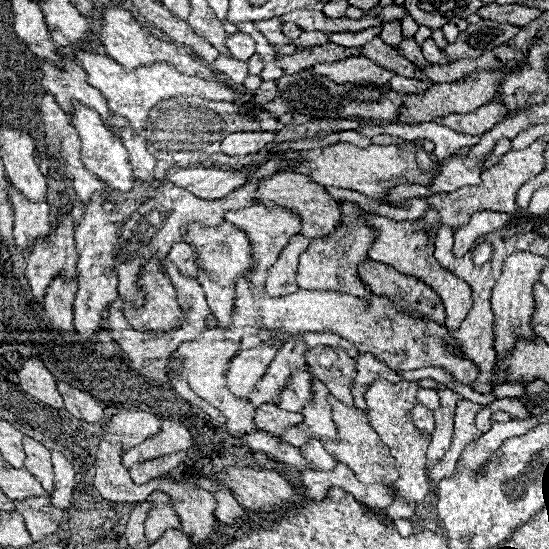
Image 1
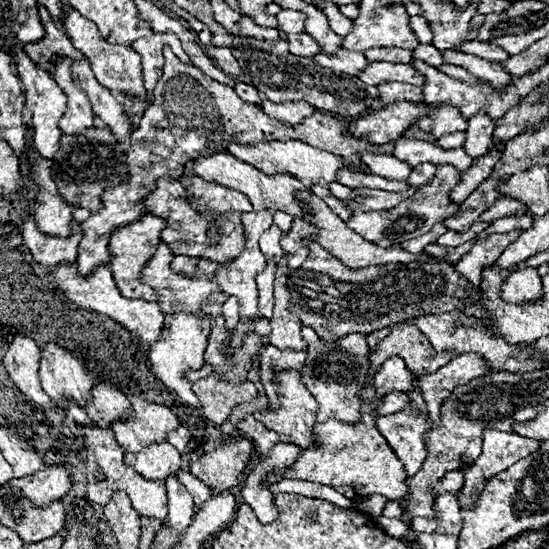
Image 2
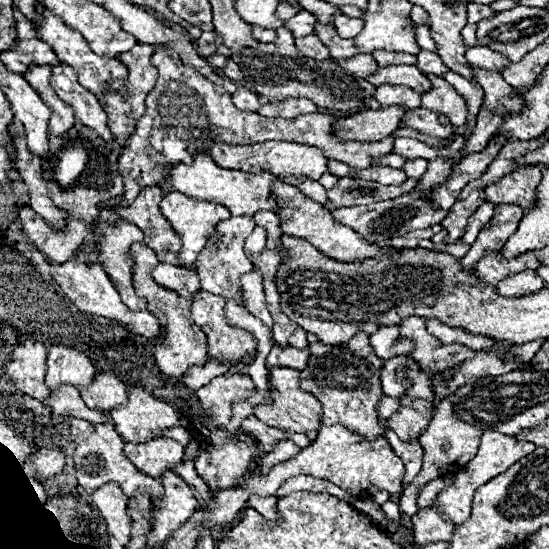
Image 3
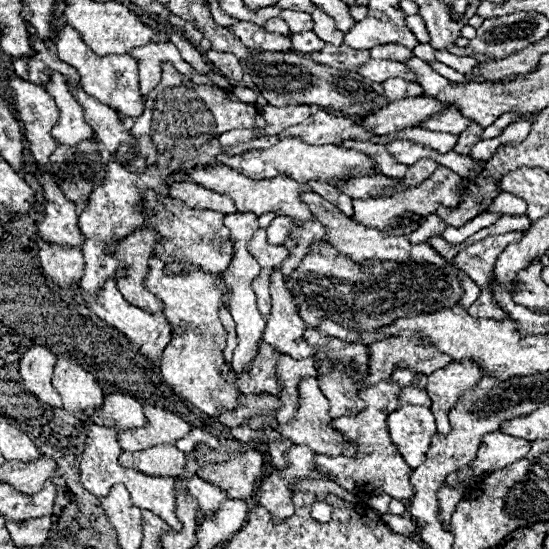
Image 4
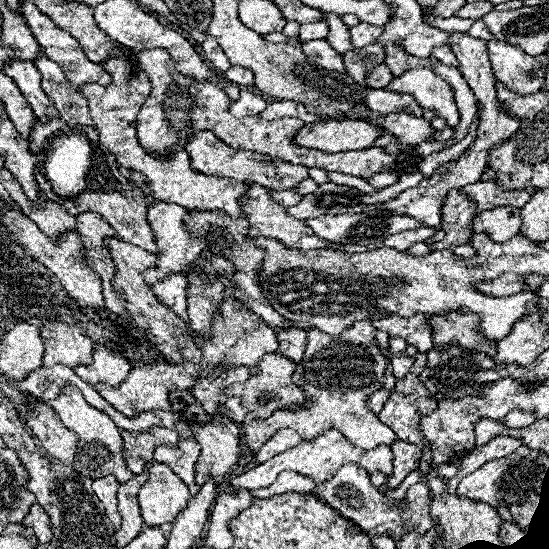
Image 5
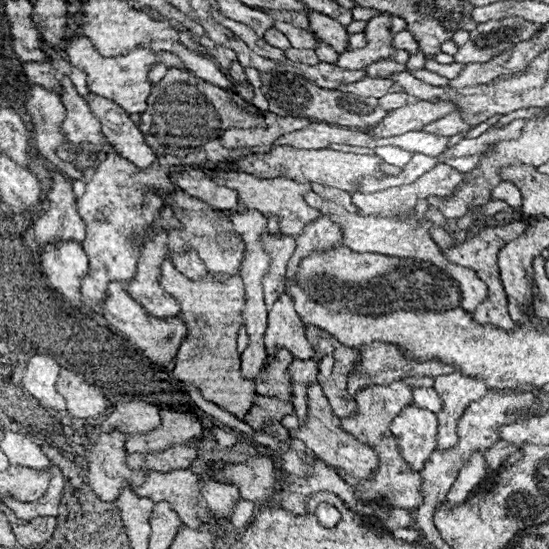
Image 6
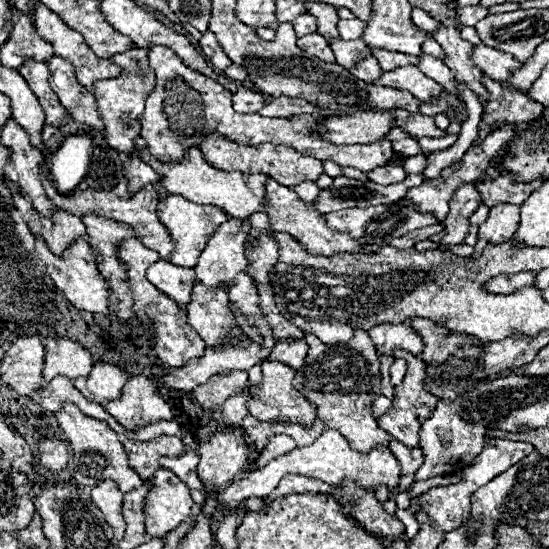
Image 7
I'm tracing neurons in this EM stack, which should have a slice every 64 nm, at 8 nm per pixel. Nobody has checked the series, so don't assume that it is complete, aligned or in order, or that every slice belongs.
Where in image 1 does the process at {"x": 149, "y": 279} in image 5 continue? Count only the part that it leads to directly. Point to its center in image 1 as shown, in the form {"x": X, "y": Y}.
{"x": 208, "y": 182}

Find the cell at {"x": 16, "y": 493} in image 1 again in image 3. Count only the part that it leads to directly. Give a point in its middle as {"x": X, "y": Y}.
{"x": 49, "y": 463}

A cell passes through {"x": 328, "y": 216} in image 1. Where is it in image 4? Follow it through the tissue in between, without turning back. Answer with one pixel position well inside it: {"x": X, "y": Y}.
{"x": 282, "y": 196}

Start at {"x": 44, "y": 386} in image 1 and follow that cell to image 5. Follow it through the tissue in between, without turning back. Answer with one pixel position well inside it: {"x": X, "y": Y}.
{"x": 21, "y": 352}

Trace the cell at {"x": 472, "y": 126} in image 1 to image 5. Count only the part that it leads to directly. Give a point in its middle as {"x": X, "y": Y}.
{"x": 410, "y": 130}

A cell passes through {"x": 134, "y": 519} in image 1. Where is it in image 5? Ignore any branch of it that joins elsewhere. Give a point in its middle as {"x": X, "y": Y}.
{"x": 106, "y": 489}

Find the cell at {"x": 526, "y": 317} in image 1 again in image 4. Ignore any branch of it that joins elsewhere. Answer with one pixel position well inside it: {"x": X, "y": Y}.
{"x": 539, "y": 238}

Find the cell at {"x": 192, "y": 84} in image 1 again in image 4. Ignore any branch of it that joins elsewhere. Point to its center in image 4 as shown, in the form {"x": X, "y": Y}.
{"x": 113, "y": 80}

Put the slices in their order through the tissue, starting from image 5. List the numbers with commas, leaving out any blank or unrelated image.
5, 7, 3, 2, 4, 6, 1

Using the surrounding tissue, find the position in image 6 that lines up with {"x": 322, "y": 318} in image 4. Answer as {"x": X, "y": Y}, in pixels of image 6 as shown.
{"x": 319, "y": 314}

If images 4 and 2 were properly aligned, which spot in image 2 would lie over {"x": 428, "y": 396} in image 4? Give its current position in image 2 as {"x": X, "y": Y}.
{"x": 423, "y": 396}

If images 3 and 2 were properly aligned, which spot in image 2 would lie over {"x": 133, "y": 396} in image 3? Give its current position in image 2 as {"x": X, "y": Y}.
{"x": 127, "y": 394}

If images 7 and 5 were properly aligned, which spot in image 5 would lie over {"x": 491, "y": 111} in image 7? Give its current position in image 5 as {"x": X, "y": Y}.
{"x": 496, "y": 108}

